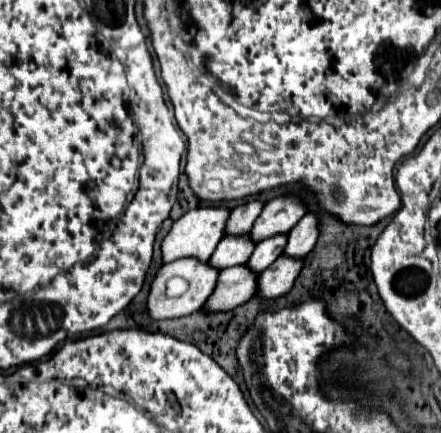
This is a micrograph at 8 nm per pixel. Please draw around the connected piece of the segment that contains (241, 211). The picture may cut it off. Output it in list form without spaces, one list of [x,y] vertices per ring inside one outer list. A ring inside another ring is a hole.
[[[249,200],[239,204],[237,208],[231,210],[229,220],[225,224],[225,236],[243,236],[251,230],[255,218],[259,216],[259,210],[263,208],[263,202],[259,200]]]

